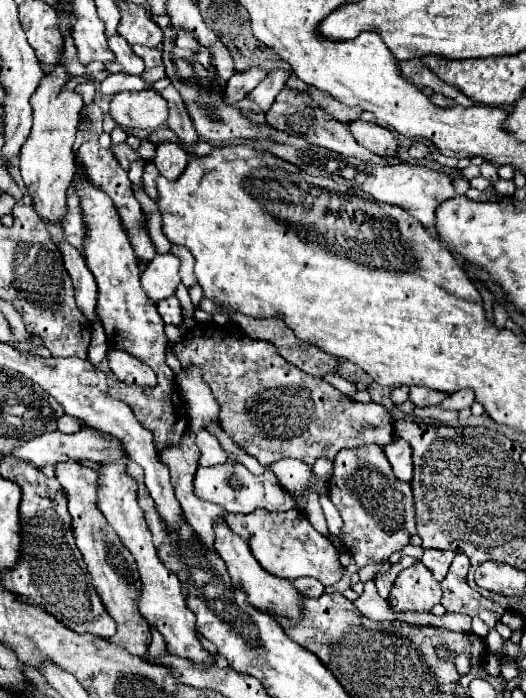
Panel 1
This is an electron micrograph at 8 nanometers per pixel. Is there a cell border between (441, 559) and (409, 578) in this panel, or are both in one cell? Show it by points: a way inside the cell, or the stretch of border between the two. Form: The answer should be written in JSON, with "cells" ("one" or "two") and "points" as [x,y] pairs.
{"cells":"two","points":[[420,560],[432,572],[432,577],[438,583],[441,583]]}

